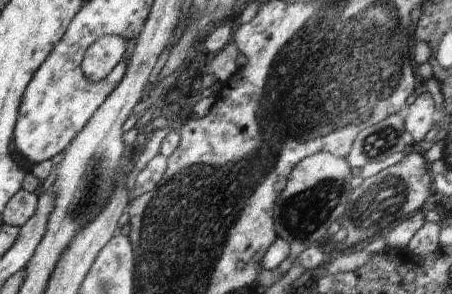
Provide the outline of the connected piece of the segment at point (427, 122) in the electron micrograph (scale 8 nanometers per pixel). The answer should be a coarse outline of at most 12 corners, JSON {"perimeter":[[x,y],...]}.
{"perimeter":[[421,94],[403,115],[412,147],[435,126],[435,104]]}

